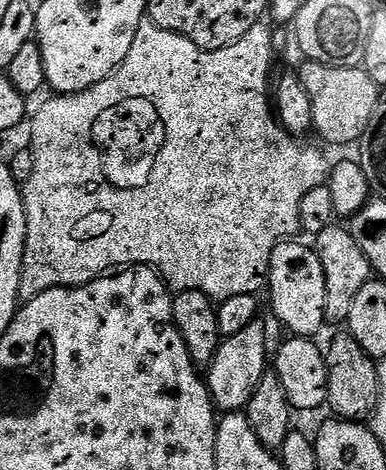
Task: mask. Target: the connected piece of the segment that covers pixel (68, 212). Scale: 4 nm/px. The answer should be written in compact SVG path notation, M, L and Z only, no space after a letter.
M144 20L137 28L137 36L133 36L129 56L121 60L119 67L109 77L76 94L51 96L36 112L35 119L33 114L29 143L33 156L33 176L29 176L29 180L21 186L27 217L27 239L19 285L20 303L33 300L41 296L41 292L49 292L58 286L85 286L116 268L129 266L150 266L172 291L205 292L205 296L209 296L216 304L229 300L229 296L258 295L259 289L267 286L273 248L277 248L279 242L294 239L300 233L301 196L305 196L305 192L312 188L324 185L329 173L326 156L317 147L310 146L307 140L300 141L296 135L284 129L273 113L273 98L269 93L269 79L273 73L271 31L270 25L260 24L249 28L249 32L245 32L237 44L229 44L229 48L202 50L193 44L193 40L177 32L169 32L156 22Z

